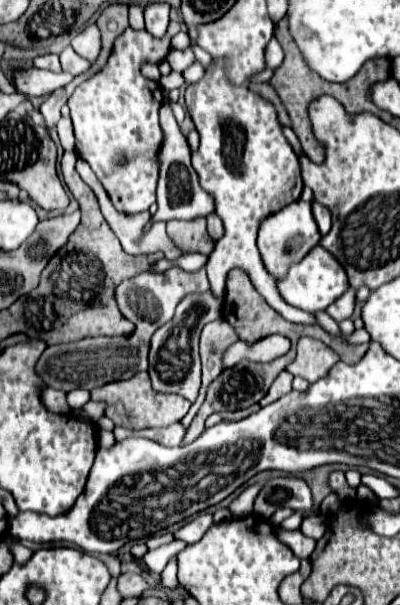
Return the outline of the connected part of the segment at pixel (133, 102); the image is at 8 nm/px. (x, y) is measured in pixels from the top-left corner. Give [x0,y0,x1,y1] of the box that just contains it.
[69,21,179,213]

